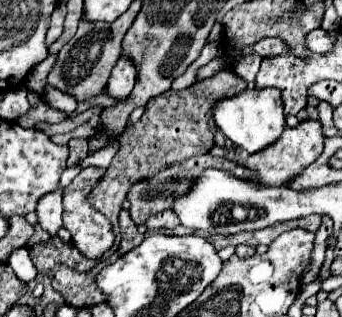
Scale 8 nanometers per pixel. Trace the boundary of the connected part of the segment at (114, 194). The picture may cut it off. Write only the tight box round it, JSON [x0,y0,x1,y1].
[89,69,247,251]

